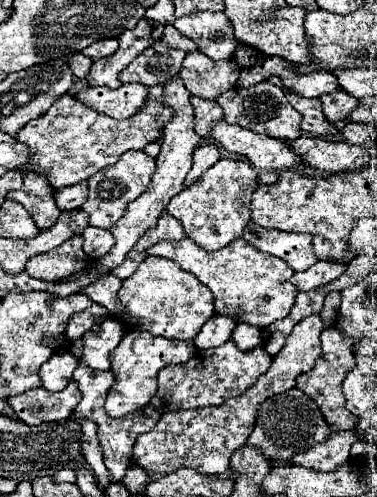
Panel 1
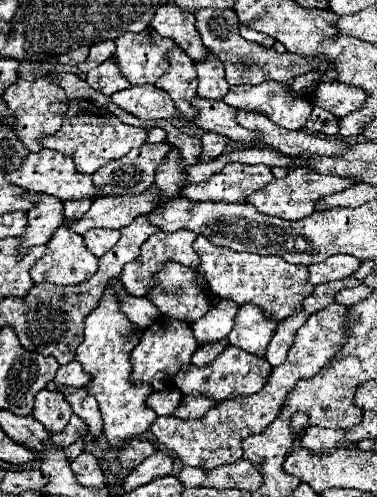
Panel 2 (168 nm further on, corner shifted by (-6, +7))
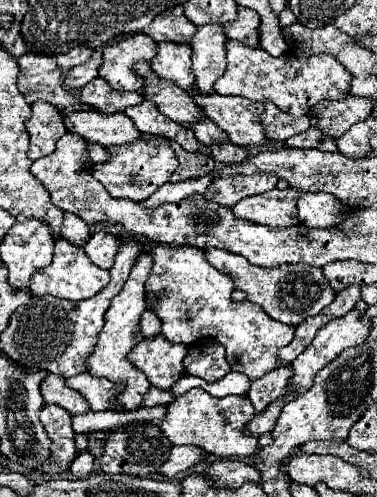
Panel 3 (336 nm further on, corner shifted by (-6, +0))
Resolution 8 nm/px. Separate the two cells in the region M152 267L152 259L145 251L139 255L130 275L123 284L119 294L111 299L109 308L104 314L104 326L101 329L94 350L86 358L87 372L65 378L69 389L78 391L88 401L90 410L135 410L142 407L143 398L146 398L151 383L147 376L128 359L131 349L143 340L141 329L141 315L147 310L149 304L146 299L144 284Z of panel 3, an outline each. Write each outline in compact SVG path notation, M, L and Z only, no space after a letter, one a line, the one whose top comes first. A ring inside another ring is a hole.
M145 251L139 255L135 265L131 269L130 275L123 284L119 294L111 299L109 308L104 314L104 326L101 329L94 350L86 358L87 372L94 377L108 379L109 381L124 386L112 399L114 406L122 410L135 410L142 407L143 398L146 398L147 391L150 390L151 383L147 376L128 359L131 349L143 340L141 329L141 315L147 310L149 304L146 299L144 284L147 282L148 275L152 267L152 259Z
M88 372L65 378L65 383L69 389L78 391L88 401L90 410L122 410L122 408L112 404L112 399L124 388L121 384L113 383L108 379L94 377Z

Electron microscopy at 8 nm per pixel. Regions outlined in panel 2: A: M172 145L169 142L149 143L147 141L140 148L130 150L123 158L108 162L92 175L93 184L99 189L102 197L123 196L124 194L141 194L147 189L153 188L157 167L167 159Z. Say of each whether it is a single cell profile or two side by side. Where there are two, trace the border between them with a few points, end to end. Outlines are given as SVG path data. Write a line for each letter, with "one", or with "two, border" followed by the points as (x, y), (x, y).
A: one

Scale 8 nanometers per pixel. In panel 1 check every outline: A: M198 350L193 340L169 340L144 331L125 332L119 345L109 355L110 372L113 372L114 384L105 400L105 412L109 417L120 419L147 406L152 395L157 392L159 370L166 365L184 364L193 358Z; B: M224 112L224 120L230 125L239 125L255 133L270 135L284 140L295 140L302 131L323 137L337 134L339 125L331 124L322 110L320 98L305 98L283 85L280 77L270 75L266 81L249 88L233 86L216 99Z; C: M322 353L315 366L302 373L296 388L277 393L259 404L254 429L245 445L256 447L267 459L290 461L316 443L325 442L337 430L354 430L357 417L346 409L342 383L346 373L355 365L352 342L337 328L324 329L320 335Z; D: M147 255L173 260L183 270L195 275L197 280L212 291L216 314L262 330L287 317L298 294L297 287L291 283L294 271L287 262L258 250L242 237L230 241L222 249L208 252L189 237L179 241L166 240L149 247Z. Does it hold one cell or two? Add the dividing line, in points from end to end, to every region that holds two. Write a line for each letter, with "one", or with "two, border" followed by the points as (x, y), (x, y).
A: one
B: two, border (266, 81), (275, 84), (283, 91), (288, 102), (301, 116), (300, 127), (302, 129)
C: two, border (296, 388), (300, 388), (317, 406), (324, 419), (338, 429)
D: one

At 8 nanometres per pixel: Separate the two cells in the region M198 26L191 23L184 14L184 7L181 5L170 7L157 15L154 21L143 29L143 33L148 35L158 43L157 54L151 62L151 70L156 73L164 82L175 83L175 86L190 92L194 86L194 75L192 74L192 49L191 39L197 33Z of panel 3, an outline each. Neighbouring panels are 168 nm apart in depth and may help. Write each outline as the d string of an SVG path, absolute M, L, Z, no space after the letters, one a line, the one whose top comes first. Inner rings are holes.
M178 5L157 15L142 32L156 43L171 42L188 46L197 30L198 26L185 17L184 7Z
M161 42L158 43L157 54L151 62L151 70L164 82L175 83L175 86L190 92L194 86L192 74L191 46Z

